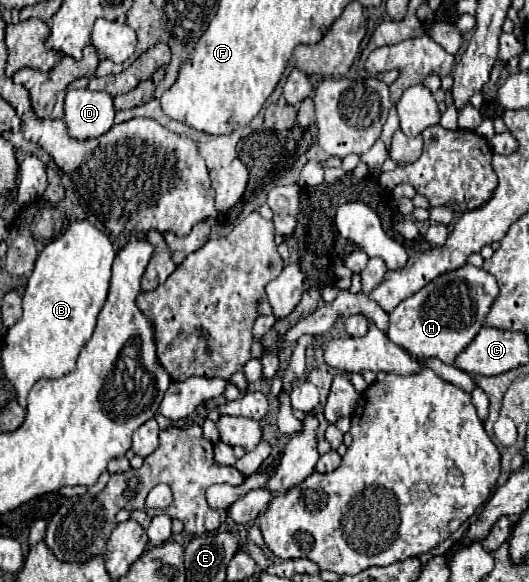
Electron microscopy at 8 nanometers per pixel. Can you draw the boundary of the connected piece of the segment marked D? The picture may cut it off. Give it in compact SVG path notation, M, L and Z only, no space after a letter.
M69 90L65 96L65 124L75 140L89 140L105 134L113 126L113 98L107 92Z

